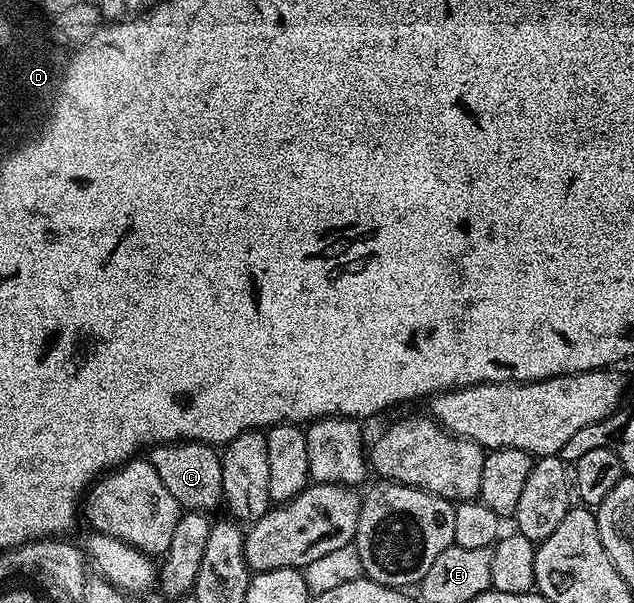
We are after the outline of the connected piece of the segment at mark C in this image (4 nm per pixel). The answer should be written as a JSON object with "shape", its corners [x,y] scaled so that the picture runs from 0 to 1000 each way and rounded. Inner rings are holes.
{"shape":[[[281,730],[244,740],[230,763],[249,781],[249,794],[262,801],[262,814],[281,828],[285,846],[333,852],[334,844],[349,842],[353,828],[347,760],[349,753],[326,731]]]}

